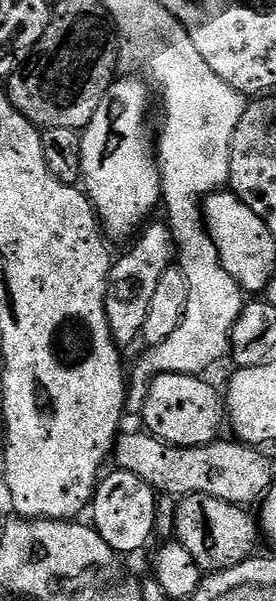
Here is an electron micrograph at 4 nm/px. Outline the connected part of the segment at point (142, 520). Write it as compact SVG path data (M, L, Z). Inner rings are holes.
M117 468L115 472L108 478L105 476L97 484L96 492L92 495L90 521L117 555L136 553L156 533L158 494L152 486L144 482L141 474L128 473L121 468Z

